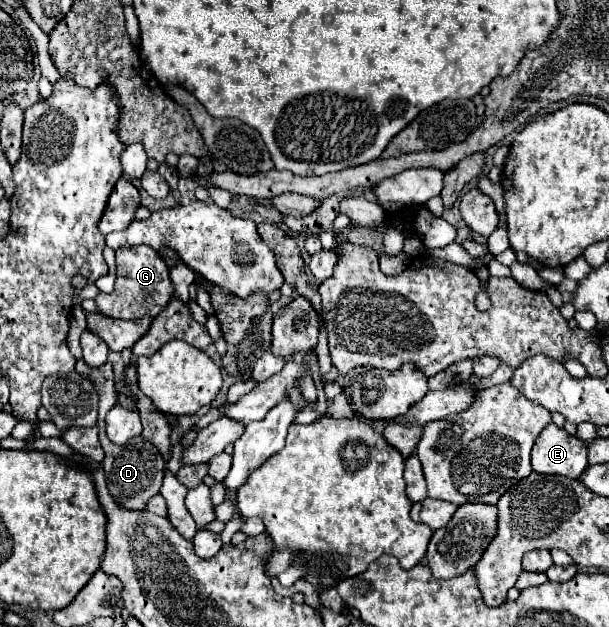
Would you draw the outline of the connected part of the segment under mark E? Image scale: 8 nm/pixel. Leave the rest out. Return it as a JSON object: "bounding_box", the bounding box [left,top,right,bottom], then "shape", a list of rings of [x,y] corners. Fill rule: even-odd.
{"bounding_box":[532,423,588,479],"shape":[[[548,423],[534,441],[532,469],[542,475],[564,475],[578,479],[588,467],[586,443],[568,435],[562,427]]]}

